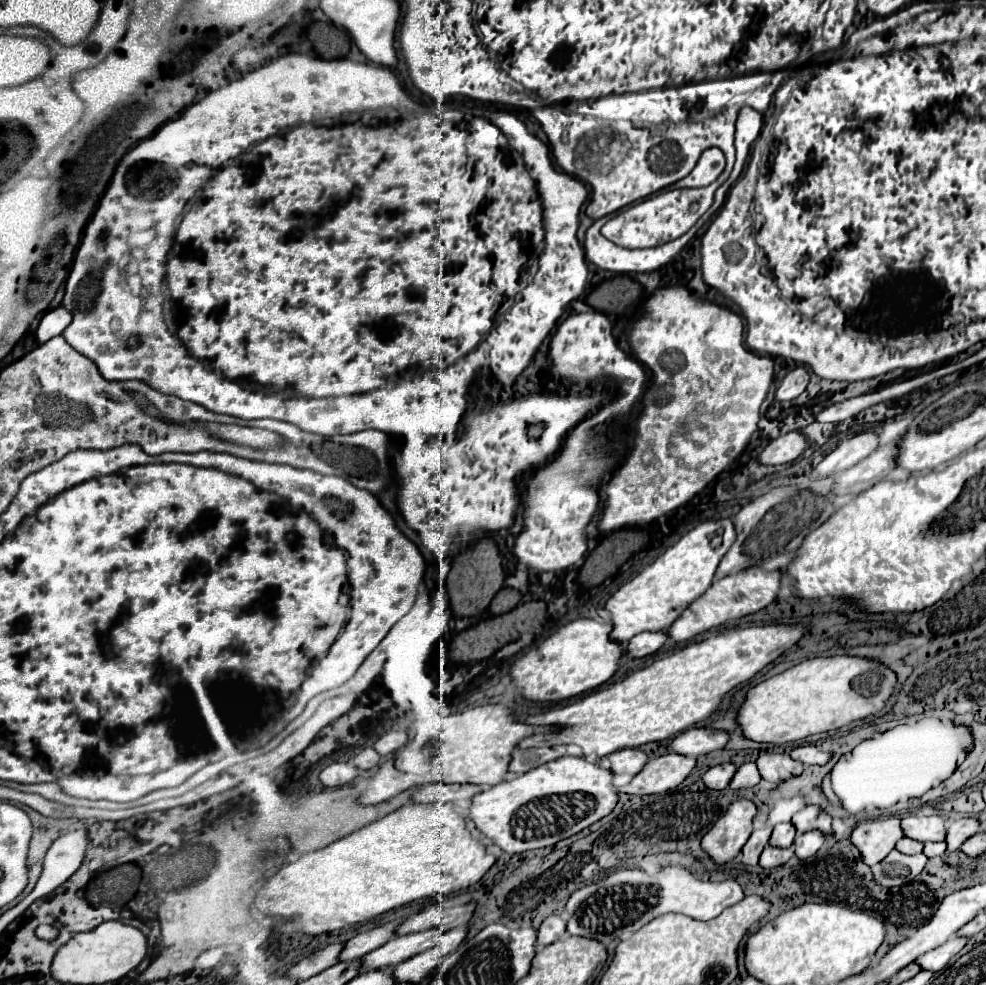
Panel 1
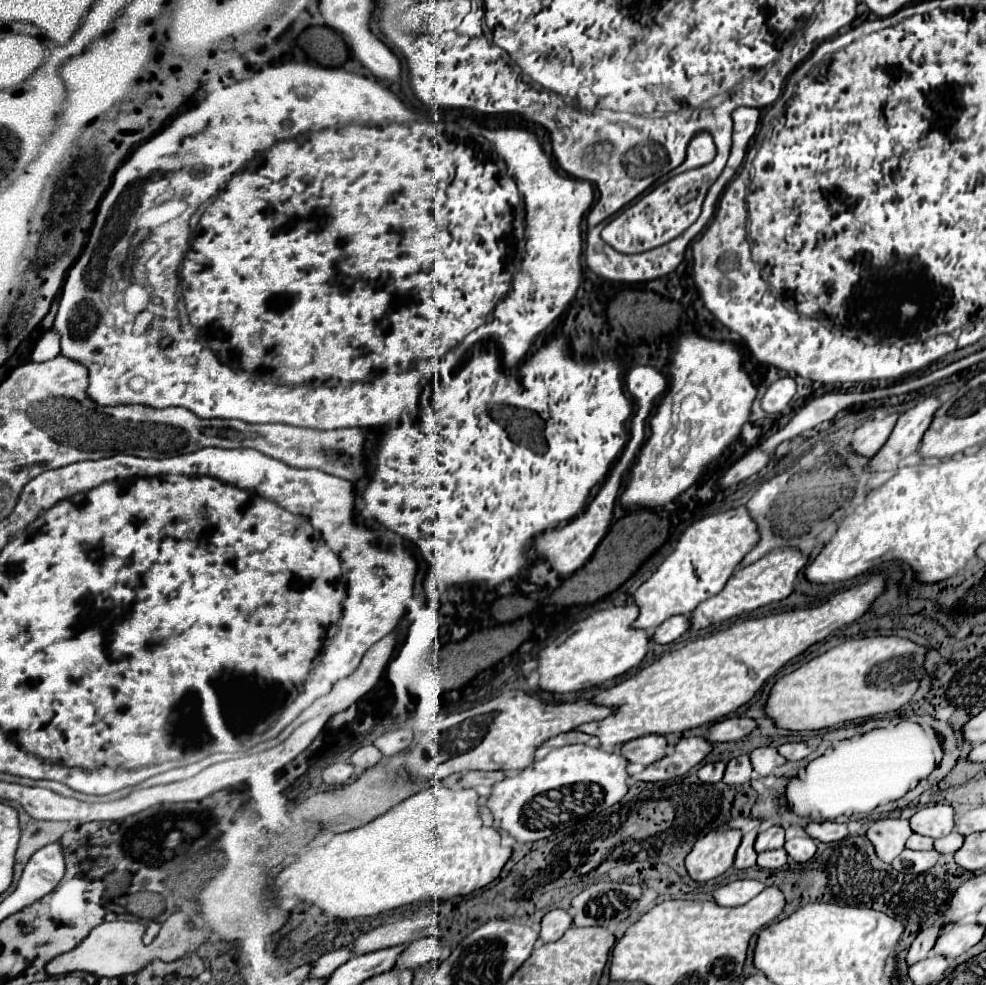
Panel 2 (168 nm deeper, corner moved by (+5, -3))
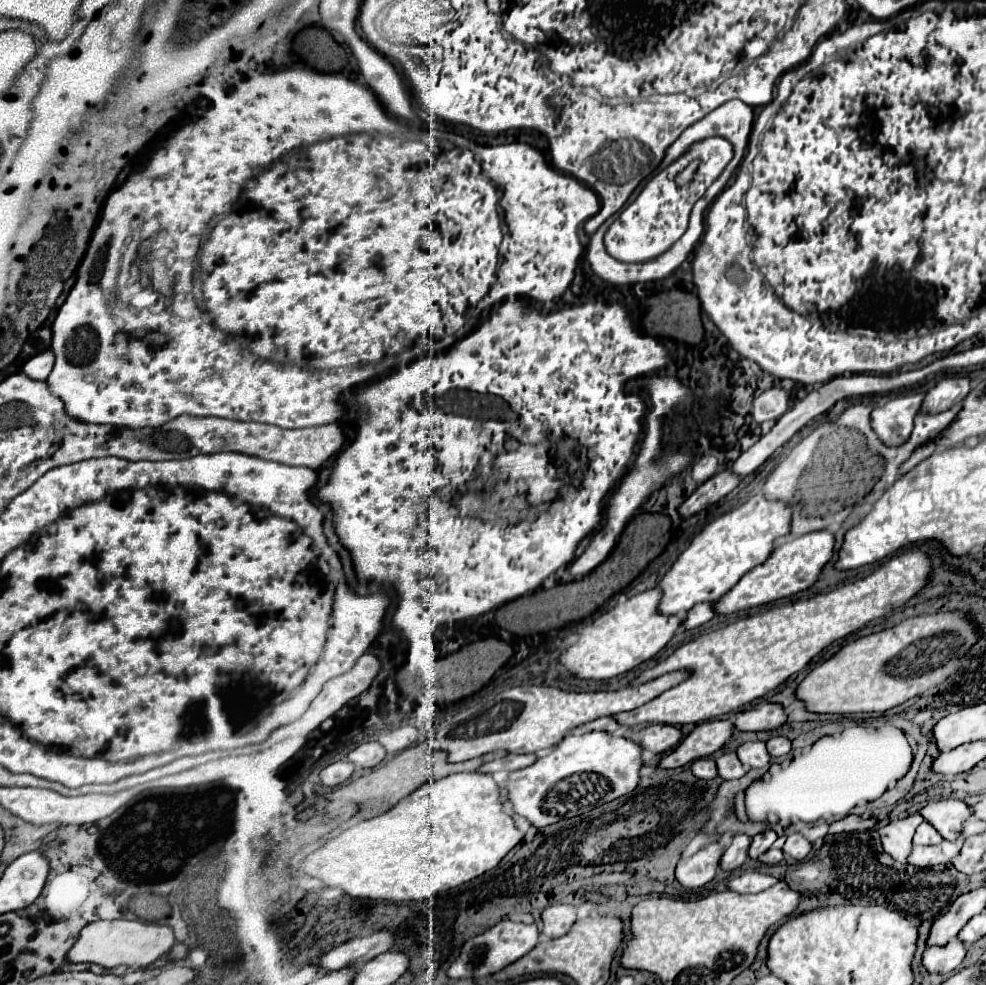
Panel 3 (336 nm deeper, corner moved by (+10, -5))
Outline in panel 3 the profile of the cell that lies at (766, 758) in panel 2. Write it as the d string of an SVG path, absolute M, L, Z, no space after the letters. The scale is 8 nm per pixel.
M762 741L740 745L736 749L736 755L746 767L768 767L770 765L770 755Z

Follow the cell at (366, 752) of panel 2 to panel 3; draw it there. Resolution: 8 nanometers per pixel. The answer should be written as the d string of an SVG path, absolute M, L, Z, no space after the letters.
M372 741L372 743L362 743L360 747L356 747L354 751L348 753L348 761L360 765L360 767L376 767L378 763L382 763L386 757L386 749Z

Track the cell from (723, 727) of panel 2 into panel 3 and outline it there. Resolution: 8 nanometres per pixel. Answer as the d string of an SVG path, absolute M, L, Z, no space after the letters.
M758 701L756 705L750 705L750 709L738 711L734 727L740 731L770 731L784 725L786 719L786 709L780 703Z

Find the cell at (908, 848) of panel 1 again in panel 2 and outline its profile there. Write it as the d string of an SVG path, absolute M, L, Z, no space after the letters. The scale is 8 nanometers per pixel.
M913 833L913 835L907 839L905 847L907 847L907 849L913 849L913 851L929 851L929 849L933 849L933 839Z

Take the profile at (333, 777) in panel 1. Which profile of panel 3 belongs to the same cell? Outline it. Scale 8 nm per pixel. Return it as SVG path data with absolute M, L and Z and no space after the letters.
M336 761L322 769L320 779L326 787L336 787L336 785L342 785L352 775L352 771L354 771L354 765L350 761Z

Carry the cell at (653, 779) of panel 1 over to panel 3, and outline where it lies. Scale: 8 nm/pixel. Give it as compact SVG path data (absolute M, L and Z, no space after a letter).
M712 719L704 721L694 727L690 735L686 735L678 747L672 749L670 755L666 755L660 761L660 767L682 767L690 761L710 757L714 751L722 749L724 743L730 739L734 731L734 725L730 719Z

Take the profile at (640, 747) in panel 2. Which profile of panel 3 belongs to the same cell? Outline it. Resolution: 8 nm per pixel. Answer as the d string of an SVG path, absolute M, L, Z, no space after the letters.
M648 725L642 729L640 745L652 753L662 753L680 743L682 729L676 725Z

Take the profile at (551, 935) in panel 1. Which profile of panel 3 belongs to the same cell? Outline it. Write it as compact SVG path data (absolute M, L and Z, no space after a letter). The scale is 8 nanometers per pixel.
M550 905L542 913L542 933L548 939L562 937L570 931L576 921L576 907L574 905Z

